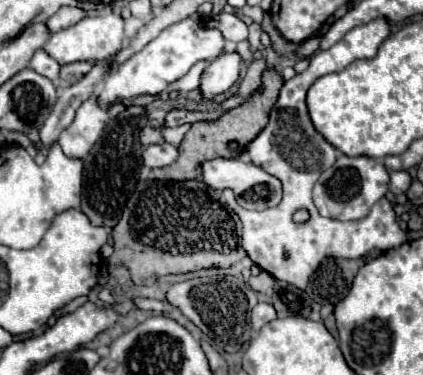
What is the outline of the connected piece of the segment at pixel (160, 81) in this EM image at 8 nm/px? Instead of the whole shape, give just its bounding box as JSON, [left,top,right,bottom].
[99,18,225,106]

